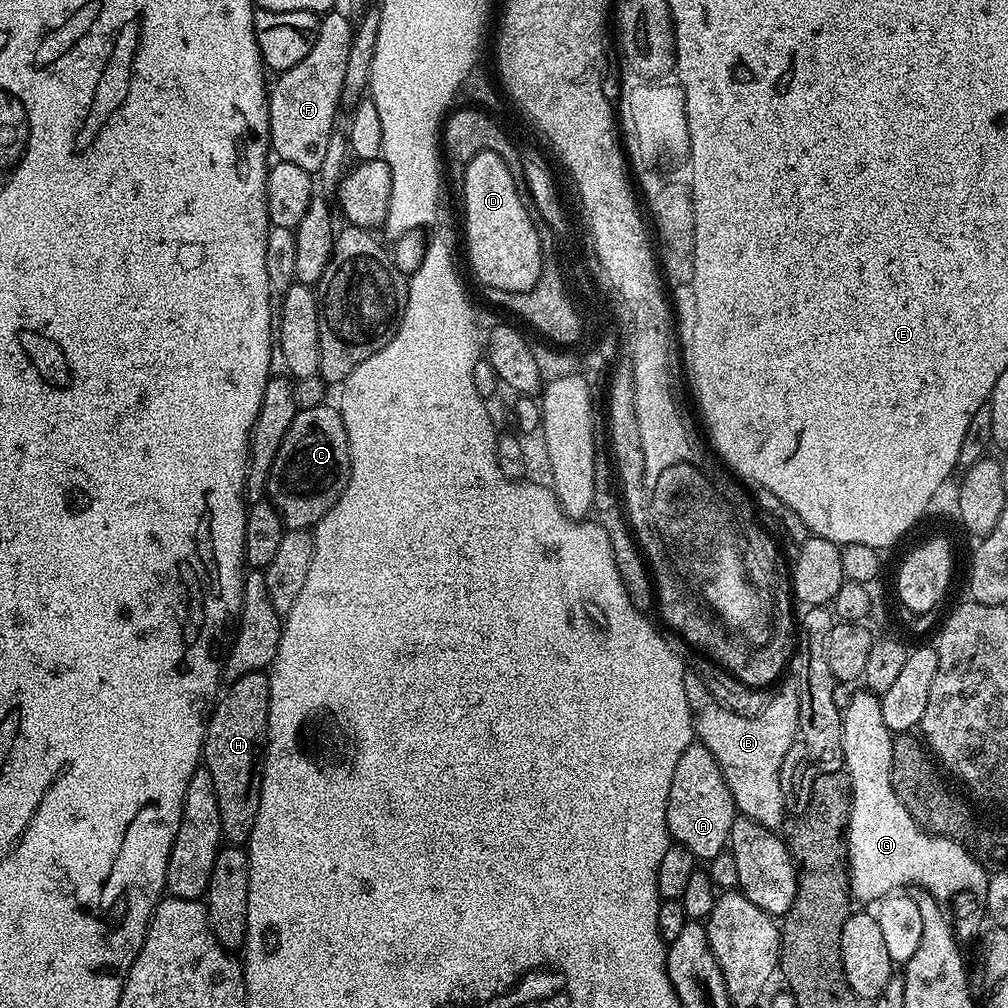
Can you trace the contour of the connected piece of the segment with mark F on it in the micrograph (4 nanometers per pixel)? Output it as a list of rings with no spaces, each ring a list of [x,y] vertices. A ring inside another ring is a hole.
[[[332,10],[320,16],[320,29],[316,35],[314,46],[310,46],[310,54],[298,62],[290,70],[279,73],[275,77],[276,85],[271,85],[268,93],[268,139],[273,153],[286,162],[294,162],[294,166],[302,166],[302,170],[319,173],[322,161],[326,158],[326,150],[330,146],[330,138],[336,124],[336,111],[342,108],[344,83],[346,82],[346,61],[350,55],[350,42],[354,31],[353,21],[348,21],[340,10]]]

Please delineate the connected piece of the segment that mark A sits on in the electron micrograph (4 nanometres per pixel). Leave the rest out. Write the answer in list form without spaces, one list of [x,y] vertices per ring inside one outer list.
[[[699,742],[686,746],[686,750],[682,750],[682,758],[678,758],[678,767],[674,769],[670,798],[666,802],[669,837],[690,850],[697,861],[707,862],[729,847],[732,824],[737,815],[730,786],[726,786],[724,772],[714,754],[710,754],[710,750],[706,750],[706,746]]]

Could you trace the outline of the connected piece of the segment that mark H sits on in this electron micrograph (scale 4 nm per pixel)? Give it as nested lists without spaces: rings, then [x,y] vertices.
[[[251,672],[242,674],[242,678],[231,681],[223,689],[208,718],[202,764],[210,770],[210,778],[214,778],[220,830],[223,839],[232,846],[247,845],[250,830],[254,830],[254,818],[258,818],[264,777],[264,753],[268,742],[269,706],[268,672]]]

